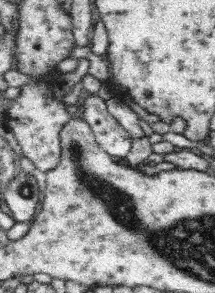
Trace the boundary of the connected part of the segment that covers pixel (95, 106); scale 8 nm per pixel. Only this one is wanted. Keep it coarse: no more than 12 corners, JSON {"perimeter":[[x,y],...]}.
{"perimeter":[[85,95],[85,122],[110,156],[129,155],[133,138],[107,112]]}

